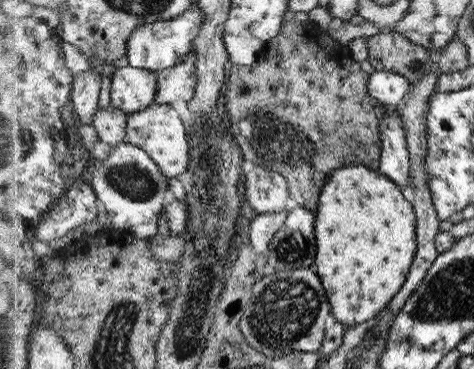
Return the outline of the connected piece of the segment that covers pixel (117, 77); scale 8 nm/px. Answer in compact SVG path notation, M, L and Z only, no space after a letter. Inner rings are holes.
M129 65L113 75L113 105L129 115L147 110L157 103L161 84L156 72Z

